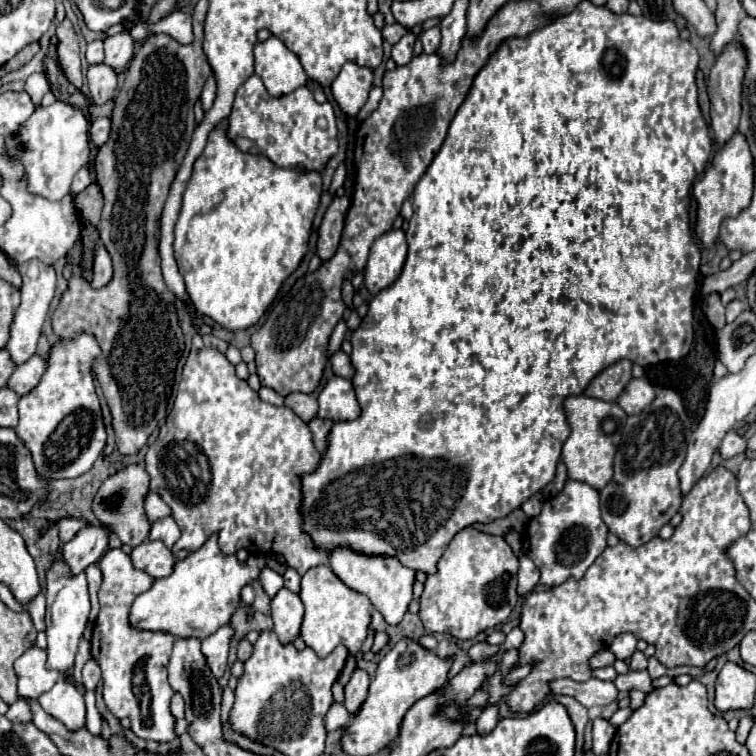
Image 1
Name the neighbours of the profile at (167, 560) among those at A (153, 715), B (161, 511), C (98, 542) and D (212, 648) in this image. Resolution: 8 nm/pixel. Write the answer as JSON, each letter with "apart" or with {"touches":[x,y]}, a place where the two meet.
{"A":{"touches":[139,568]},"B":"apart","C":"apart","D":"apart"}

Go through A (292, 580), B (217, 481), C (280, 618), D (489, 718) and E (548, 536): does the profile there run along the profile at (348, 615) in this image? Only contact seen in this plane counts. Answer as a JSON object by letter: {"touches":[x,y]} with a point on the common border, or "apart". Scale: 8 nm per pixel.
{"A":{"touches":[300,584]},"B":{"touches":[315,566]},"C":{"touches":[303,613]},"D":"apart","E":"apart"}

